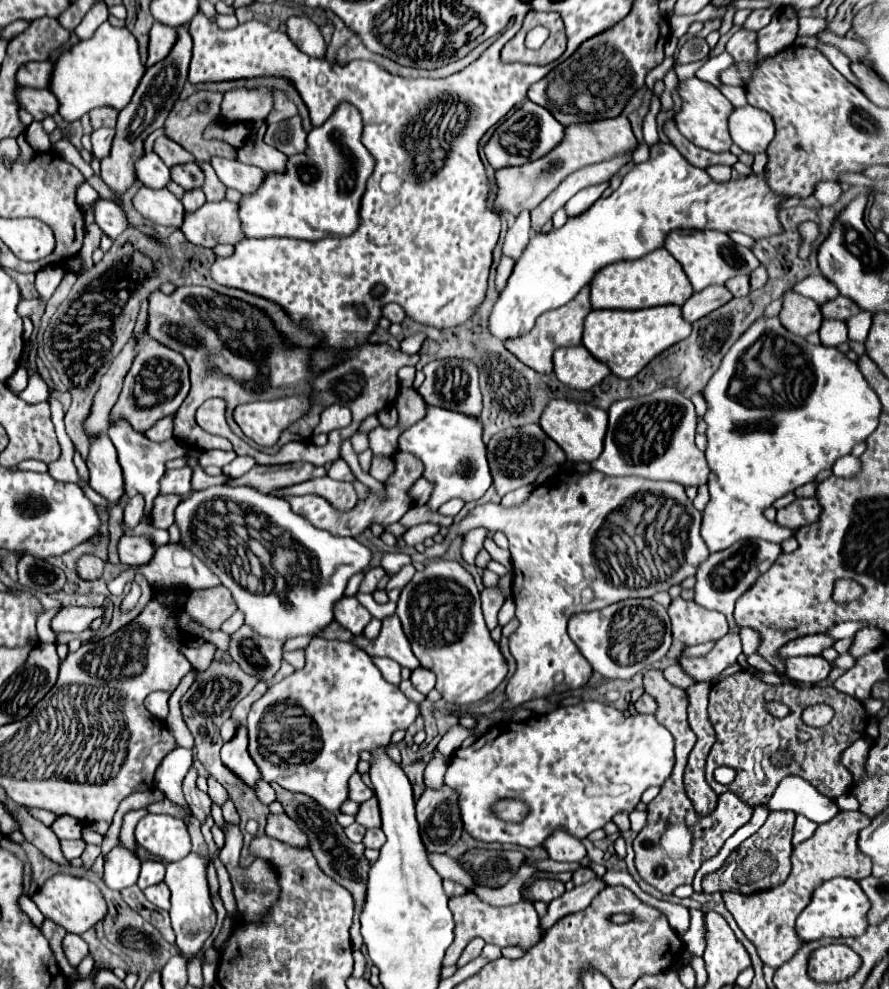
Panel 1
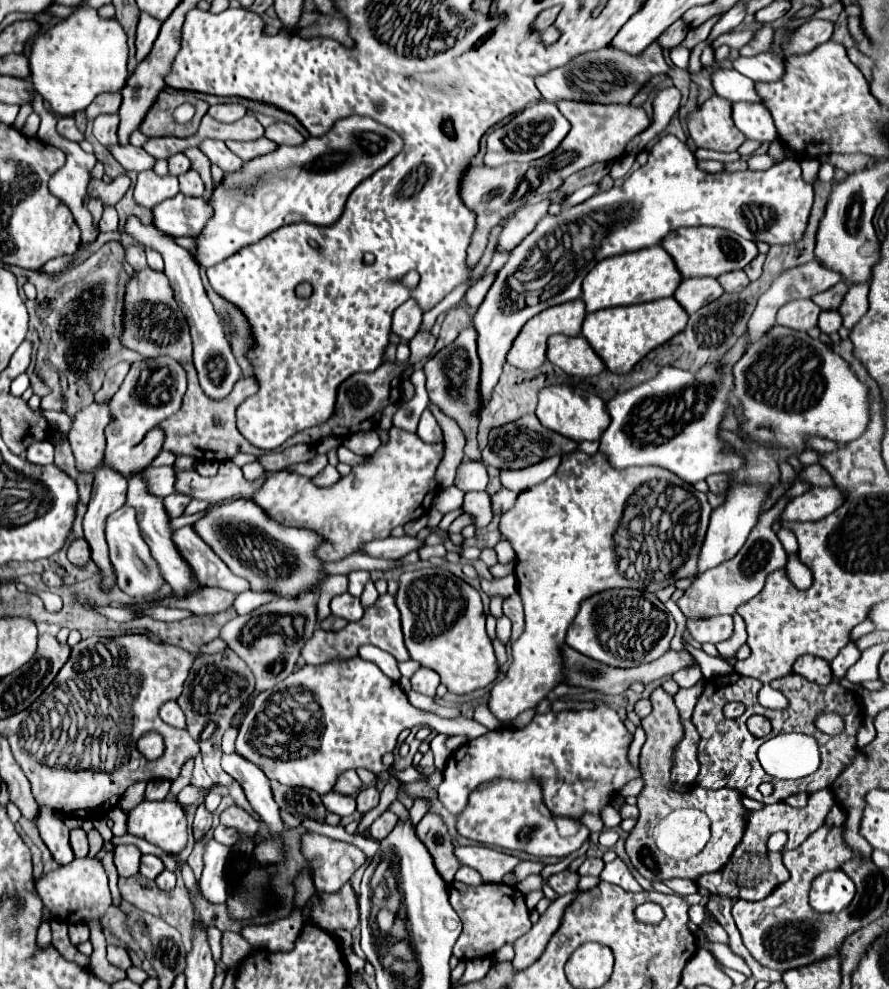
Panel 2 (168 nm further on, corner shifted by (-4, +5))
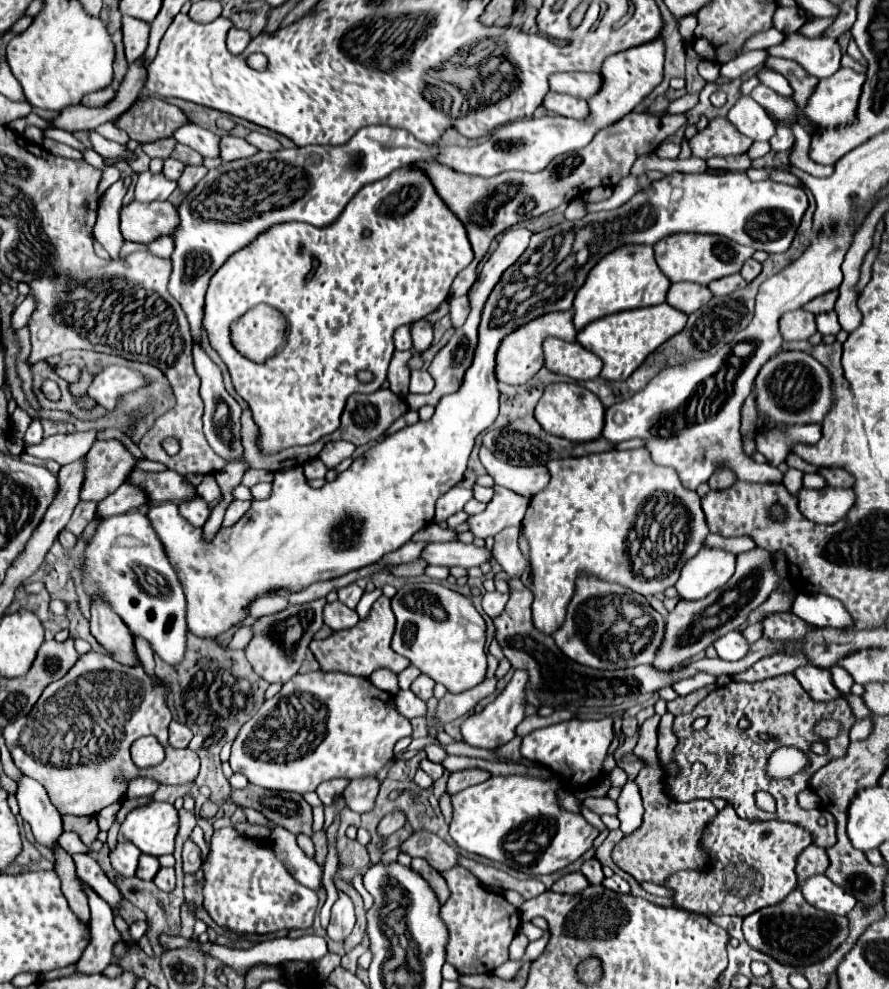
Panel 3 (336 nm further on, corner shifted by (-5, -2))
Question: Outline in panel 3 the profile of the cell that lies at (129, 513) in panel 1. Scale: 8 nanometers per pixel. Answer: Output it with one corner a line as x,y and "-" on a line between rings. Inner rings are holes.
126,512
126,514
118,514
114,518
106,518
104,522
100,522
92,542
88,544
88,548
82,554
82,570
84,570
86,590
90,596
94,596
96,592
100,596
104,596
112,604
116,614
126,622
130,632
152,642
154,652
162,660
166,660
168,664
182,662
184,648
186,648
186,632
188,632
186,618
184,618
186,616
186,598
182,594
182,586
174,574
174,568
166,562
162,544
158,542
158,536
154,534
154,530
144,514

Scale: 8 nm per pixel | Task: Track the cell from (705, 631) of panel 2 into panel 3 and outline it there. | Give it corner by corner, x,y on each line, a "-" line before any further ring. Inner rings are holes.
728,632
722,638
718,638
712,646
716,648
720,658
724,658
724,660
740,660
748,652
750,644
742,638
740,632

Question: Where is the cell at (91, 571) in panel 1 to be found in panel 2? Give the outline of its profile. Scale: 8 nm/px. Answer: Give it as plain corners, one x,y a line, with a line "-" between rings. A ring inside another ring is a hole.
75,539
67,549
67,557
75,565
85,565
89,561
89,545
83,539

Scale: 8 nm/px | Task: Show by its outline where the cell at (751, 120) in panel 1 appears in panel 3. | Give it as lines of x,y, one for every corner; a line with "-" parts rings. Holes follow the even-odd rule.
750,96
740,98
728,112
728,120
750,140
768,142
776,134
776,126
764,108

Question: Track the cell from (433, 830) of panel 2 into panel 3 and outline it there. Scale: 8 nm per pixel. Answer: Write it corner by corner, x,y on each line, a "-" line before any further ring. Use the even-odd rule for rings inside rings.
412,858
412,866
414,866
414,870
418,870
428,882
430,882
430,886
434,888
434,892
438,894
438,900
444,904
446,902
446,898
448,898
448,886
446,886
446,880
442,878
442,874
438,872
438,870
434,870
426,860
422,860
422,858

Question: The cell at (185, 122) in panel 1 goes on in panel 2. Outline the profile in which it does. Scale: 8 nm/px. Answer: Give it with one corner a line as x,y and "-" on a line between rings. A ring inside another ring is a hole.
163,93
161,97
155,99
153,107
147,111
143,123
141,123
141,133
147,137
165,137
165,135
175,135
175,137
189,137
195,133
195,121
201,121
203,115
207,113
209,105
201,99
195,99
193,95
181,95
181,93
-
181,103
191,103
195,107
195,117
181,125
173,121
173,111

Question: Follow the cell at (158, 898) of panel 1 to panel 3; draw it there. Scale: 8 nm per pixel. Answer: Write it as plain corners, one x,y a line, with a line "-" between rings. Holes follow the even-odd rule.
160,868
158,874
154,876
154,884
164,890
164,892
172,892
176,886
176,876
174,876
174,868

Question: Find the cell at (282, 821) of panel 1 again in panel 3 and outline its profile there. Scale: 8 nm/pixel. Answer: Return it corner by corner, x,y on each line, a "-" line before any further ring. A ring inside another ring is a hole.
338,890
338,900
332,906
332,918
328,924
328,936
332,940
346,940
354,928
354,922
354,904
348,894

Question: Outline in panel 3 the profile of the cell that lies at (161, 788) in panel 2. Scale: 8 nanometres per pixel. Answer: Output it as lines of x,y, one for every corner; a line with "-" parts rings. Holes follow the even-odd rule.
112,804
112,806
107,806
96,815
101,831
109,830
112,826
112,822
114,822
114,816
118,814
118,810
120,810
120,804

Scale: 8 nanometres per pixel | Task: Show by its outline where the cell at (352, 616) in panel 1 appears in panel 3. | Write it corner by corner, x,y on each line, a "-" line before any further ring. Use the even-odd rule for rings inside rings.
332,602
324,606
324,624
328,624
332,630
354,628
358,620
358,614
348,606
342,606
342,602

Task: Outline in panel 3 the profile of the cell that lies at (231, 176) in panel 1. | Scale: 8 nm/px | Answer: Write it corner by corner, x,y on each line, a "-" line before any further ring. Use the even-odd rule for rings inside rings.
194,122
178,128
174,138
180,144
186,144
192,150
200,152
204,158
220,158
220,136
216,136
214,132
210,132
206,128
200,128

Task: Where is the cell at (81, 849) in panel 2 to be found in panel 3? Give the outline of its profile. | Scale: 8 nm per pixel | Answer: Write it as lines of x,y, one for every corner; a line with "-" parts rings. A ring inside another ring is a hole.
86,852
82,854
74,854
72,856
74,864
76,864
76,874
78,878
82,878
98,896
102,896
110,906
118,906
122,894
120,890
108,880
108,876
104,874
104,870
100,868
100,864

